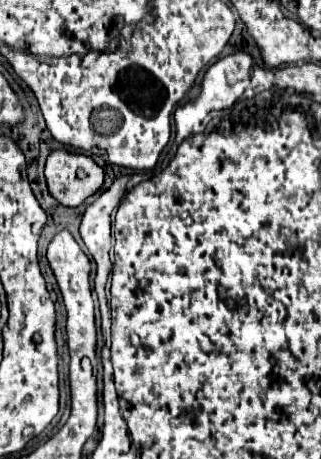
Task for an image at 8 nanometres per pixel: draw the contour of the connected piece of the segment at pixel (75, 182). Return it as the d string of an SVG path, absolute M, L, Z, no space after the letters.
M55 149L45 163L49 193L65 207L79 207L103 185L103 169L83 153Z

